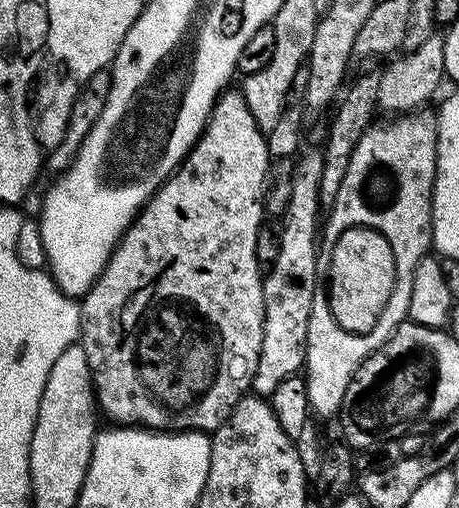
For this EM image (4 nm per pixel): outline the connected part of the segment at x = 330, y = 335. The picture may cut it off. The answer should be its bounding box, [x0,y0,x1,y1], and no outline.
[305,110,437,418]

